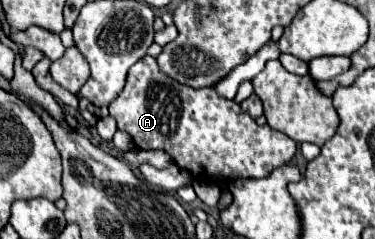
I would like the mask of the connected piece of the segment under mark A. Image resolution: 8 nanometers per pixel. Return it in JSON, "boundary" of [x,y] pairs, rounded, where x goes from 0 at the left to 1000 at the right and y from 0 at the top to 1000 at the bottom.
{"boundary":[[[389,230],[363,255],[341,297],[341,339],[331,381],[293,431],[293,481],[309,498],[320,548],[336,548],[363,615],[373,623],[427,623],[459,657],[459,674],[496,707],[528,757],[624,757],[624,749],[699,749],[731,707],[773,682],[795,607],[757,556],[725,540],[720,523],[688,523],[661,473],[651,473],[624,423],[587,406],[565,364],[512,372],[485,356],[437,305],[427,305],[416,247]]]}

